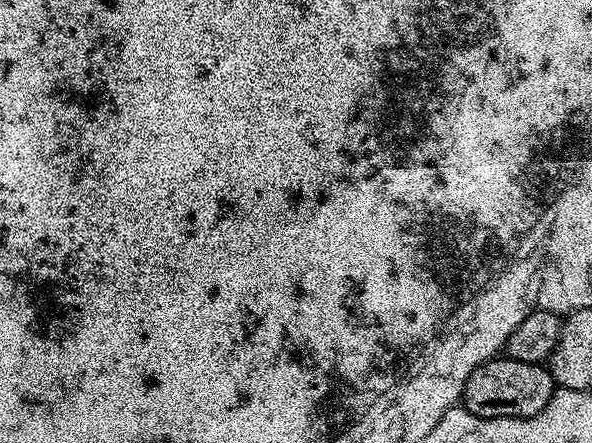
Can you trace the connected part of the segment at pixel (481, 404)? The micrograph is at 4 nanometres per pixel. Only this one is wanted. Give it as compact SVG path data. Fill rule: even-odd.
M493 358L478 366L470 378L466 378L462 406L470 414L482 418L533 416L547 406L557 387L551 371L544 364Z

